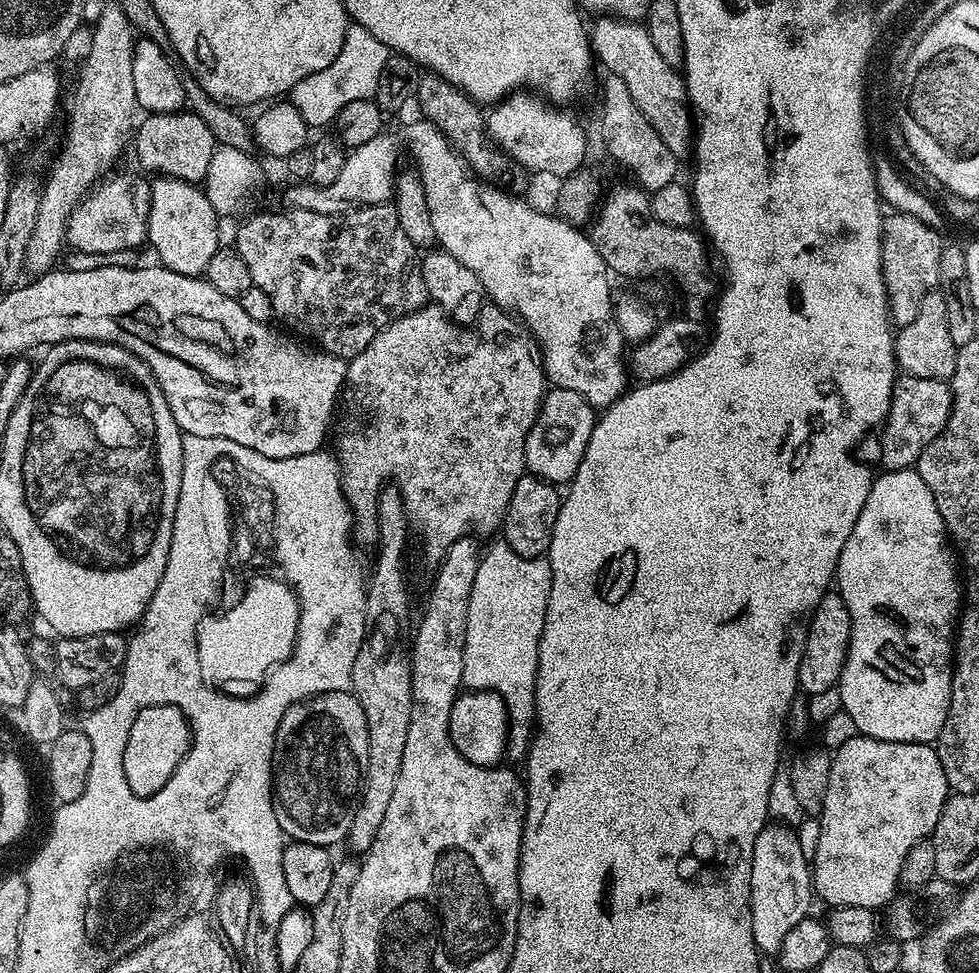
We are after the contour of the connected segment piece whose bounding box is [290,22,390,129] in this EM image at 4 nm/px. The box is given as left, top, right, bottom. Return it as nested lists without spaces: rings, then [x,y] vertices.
[[[355,22],[349,23],[346,38],[342,42],[342,50],[338,50],[338,58],[334,58],[334,62],[330,62],[326,70],[318,70],[318,74],[302,78],[302,82],[298,82],[298,86],[291,90],[290,103],[313,129],[320,128],[323,124],[331,125],[336,119],[338,110],[342,110],[346,102],[375,97],[378,78],[382,78],[382,70],[389,55],[389,48],[378,42],[378,38],[370,34],[370,30]]]

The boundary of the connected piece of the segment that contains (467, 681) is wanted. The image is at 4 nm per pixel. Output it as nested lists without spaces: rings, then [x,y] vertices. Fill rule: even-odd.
[[[497,542],[492,549],[483,553],[478,574],[474,578],[474,590],[470,594],[468,621],[464,635],[464,665],[462,666],[463,687],[468,690],[497,692],[508,708],[510,727],[508,729],[507,755],[525,755],[534,732],[536,715],[536,671],[538,650],[546,618],[546,606],[550,598],[552,571],[544,558],[522,558],[510,550],[510,546]]]

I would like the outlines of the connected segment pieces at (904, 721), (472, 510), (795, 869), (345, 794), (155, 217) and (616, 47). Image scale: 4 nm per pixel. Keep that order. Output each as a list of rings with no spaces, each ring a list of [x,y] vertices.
[[[903,468],[897,472],[881,471],[873,479],[870,494],[866,494],[866,506],[862,506],[862,514],[858,514],[858,522],[854,522],[854,530],[850,530],[850,538],[846,538],[846,546],[842,546],[834,584],[841,598],[846,602],[846,610],[850,610],[850,622],[852,623],[848,657],[844,663],[838,685],[844,703],[843,715],[845,717],[848,715],[852,719],[852,724],[856,727],[853,729],[862,736],[878,738],[886,742],[932,744],[942,734],[942,726],[946,722],[946,714],[950,710],[954,633],[962,611],[962,576],[958,571],[958,560],[954,555],[950,537],[944,530],[942,514],[938,514],[938,502],[934,502],[934,494],[930,494],[930,486],[926,486],[926,482],[922,482],[920,475],[912,468]]]
[[[491,302],[485,303],[476,315],[471,326],[455,324],[444,315],[443,310],[435,306],[425,306],[417,312],[406,314],[392,324],[386,325],[381,332],[358,354],[353,360],[347,361],[348,369],[344,379],[344,391],[338,401],[338,411],[334,417],[334,431],[331,433],[331,443],[336,443],[334,455],[336,465],[340,467],[340,485],[348,508],[352,511],[354,532],[357,537],[371,537],[376,531],[376,507],[380,501],[380,491],[391,482],[402,494],[404,505],[408,511],[409,521],[424,535],[424,556],[432,562],[439,562],[450,550],[450,546],[463,536],[488,536],[499,529],[504,522],[504,515],[510,506],[510,494],[514,494],[514,486],[526,474],[524,451],[526,438],[540,413],[540,403],[544,400],[544,393],[549,391],[550,381],[544,374],[542,357],[538,345],[532,339],[532,333],[513,313],[505,308],[499,308]]]
[[[779,822],[764,825],[754,842],[750,870],[750,918],[757,949],[776,954],[786,940],[786,934],[809,915],[814,889],[810,860],[802,854],[797,833]]]
[[[351,691],[311,696],[301,704],[291,704],[286,714],[282,714],[282,722],[276,731],[272,805],[278,814],[278,826],[282,826],[289,841],[301,840],[325,846],[333,846],[339,840],[340,843],[347,841],[350,822],[354,822],[364,789],[367,749],[366,714],[362,714],[362,706]]]
[[[156,176],[151,181],[151,186],[147,243],[152,244],[153,250],[156,251],[156,256],[160,259],[157,261],[178,274],[203,277],[206,266],[210,266],[210,258],[214,258],[216,251],[222,247],[220,224],[216,221],[219,220],[218,213],[214,206],[210,206],[210,198],[205,194],[203,187],[169,176]]]
[[[597,15],[596,20],[590,24],[590,43],[597,61],[605,64],[607,71],[622,78],[626,84],[626,89],[630,92],[634,103],[641,110],[642,114],[654,130],[658,132],[662,141],[678,158],[684,158],[684,155],[691,153],[694,148],[694,116],[690,111],[688,103],[688,89],[686,81],[679,71],[671,68],[668,63],[662,59],[662,54],[658,54],[654,42],[650,42],[650,34],[643,23],[637,22],[632,18],[617,18],[615,16]]]

